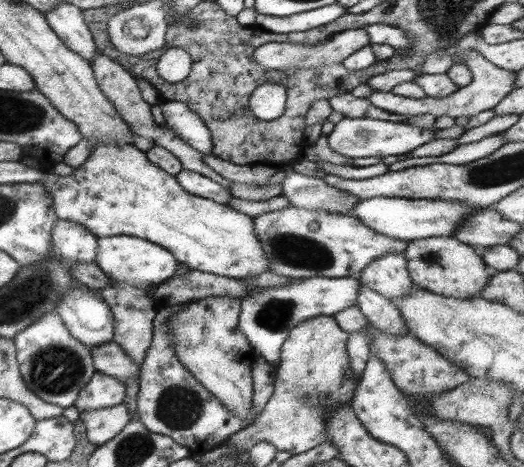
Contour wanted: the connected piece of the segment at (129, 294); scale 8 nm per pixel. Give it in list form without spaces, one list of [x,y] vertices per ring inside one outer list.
[[[112,235],[96,239],[97,254],[95,264],[110,278],[112,285],[97,291],[99,297],[109,306],[113,318],[115,343],[137,366],[141,367],[144,353],[152,339],[153,318],[157,313],[157,301],[148,297],[148,289],[164,283],[175,273],[178,262],[169,251],[128,235]]]

